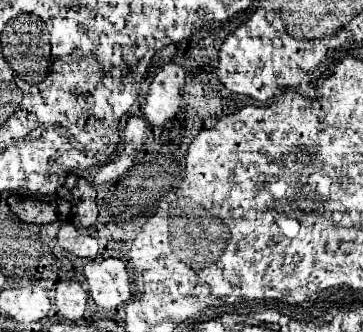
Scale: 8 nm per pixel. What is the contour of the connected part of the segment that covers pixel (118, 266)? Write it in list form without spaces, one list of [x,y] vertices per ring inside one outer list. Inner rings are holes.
[[[120,259],[90,261],[82,273],[88,281],[90,297],[98,307],[116,309],[130,301],[130,279]]]

